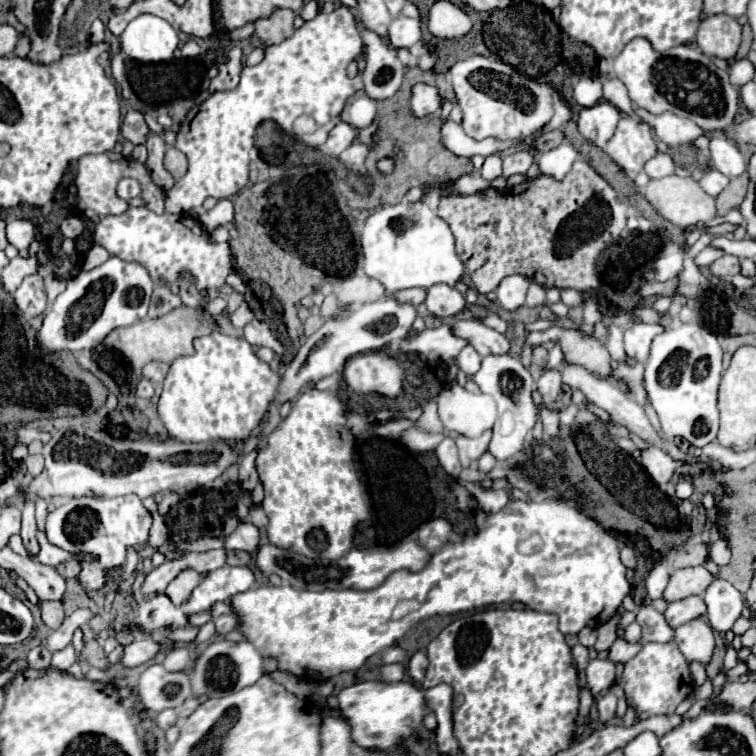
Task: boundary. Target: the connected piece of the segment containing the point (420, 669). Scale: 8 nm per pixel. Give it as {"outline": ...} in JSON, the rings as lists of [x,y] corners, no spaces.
{"outline":[[[417,651],[411,659],[409,659],[409,665],[407,665],[407,673],[409,677],[413,679],[415,685],[419,685],[425,677],[425,671],[427,671],[427,655],[423,651]]]}

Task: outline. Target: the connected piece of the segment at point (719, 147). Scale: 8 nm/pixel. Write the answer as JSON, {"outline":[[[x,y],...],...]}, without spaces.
{"outline":[[[713,135],[709,151],[711,151],[713,167],[717,171],[721,171],[723,175],[727,175],[729,179],[739,177],[739,175],[745,173],[747,161],[745,161],[743,153],[739,151],[737,145],[733,145],[731,141],[727,141],[723,135]]]}

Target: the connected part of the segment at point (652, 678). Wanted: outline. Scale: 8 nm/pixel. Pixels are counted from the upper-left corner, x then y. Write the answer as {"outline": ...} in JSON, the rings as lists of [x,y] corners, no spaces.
{"outline":[[[645,643],[643,649],[625,663],[621,677],[617,679],[629,705],[635,709],[637,719],[651,715],[671,715],[675,707],[689,695],[693,681],[689,675],[687,659],[679,651],[677,643]]]}

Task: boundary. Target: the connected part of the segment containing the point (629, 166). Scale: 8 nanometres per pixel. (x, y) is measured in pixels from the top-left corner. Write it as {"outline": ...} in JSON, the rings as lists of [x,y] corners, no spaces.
{"outline":[[[621,117],[615,135],[609,139],[609,143],[603,147],[603,151],[629,175],[635,175],[643,169],[643,165],[657,153],[657,145],[655,145],[655,137],[651,133],[651,127],[637,119],[637,117]]]}

